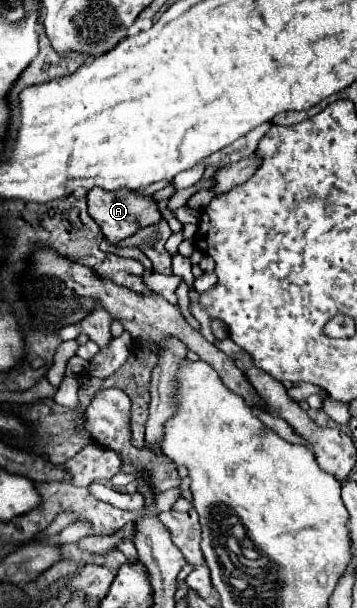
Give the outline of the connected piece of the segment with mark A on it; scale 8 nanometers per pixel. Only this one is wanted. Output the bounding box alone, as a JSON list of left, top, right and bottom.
[86,187,162,245]

